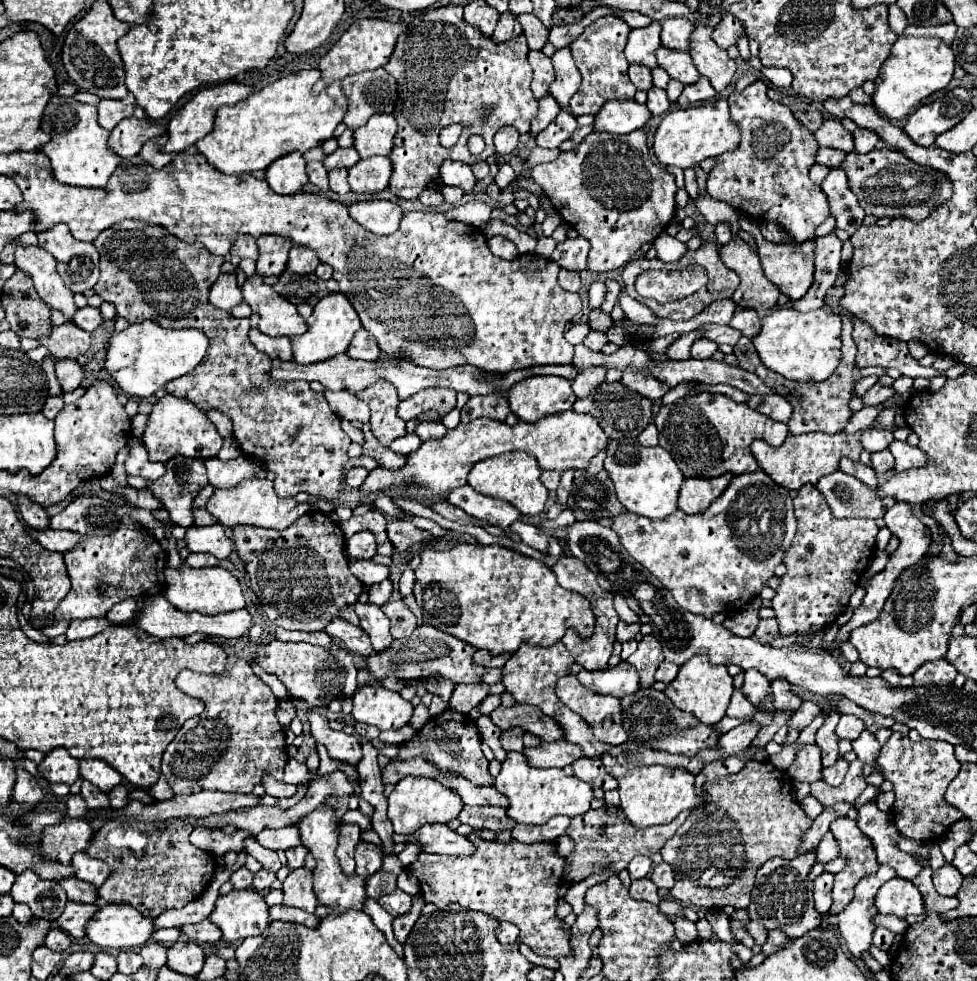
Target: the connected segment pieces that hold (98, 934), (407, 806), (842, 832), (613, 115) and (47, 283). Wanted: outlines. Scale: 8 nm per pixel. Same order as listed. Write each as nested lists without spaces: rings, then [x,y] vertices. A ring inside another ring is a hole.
[[[107,904],[95,912],[95,918],[85,926],[87,938],[107,950],[129,950],[149,942],[153,920],[143,918],[127,904]]]
[[[405,776],[397,782],[395,790],[389,796],[389,810],[387,816],[395,828],[397,834],[413,834],[425,824],[449,824],[453,818],[459,816],[463,810],[463,800],[459,794],[453,794],[449,788],[439,784],[433,778],[417,778],[417,776]]]
[[[837,818],[831,822],[831,832],[839,844],[839,854],[847,860],[847,866],[835,874],[833,886],[833,906],[831,914],[839,914],[853,900],[853,888],[863,876],[875,874],[879,864],[875,860],[875,850],[871,840],[857,828],[851,818]]]
[[[611,100],[595,116],[595,130],[611,134],[629,134],[637,128],[643,128],[649,118],[651,112],[645,104],[637,104],[635,100]]]
[[[19,238],[11,240],[11,244],[15,248],[15,266],[33,278],[43,302],[47,302],[51,308],[61,310],[67,316],[73,316],[77,312],[73,292],[55,272],[55,258],[51,258],[51,254],[47,254],[41,246],[23,246]]]

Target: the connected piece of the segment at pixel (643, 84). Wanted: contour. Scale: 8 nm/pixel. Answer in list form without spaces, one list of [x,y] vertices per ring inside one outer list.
[[[631,64],[629,66],[629,78],[635,84],[637,90],[649,90],[651,84],[651,70],[647,66],[639,66],[639,64]]]

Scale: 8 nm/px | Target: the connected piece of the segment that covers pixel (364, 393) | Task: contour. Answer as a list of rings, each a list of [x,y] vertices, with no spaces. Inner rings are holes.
[[[375,382],[367,390],[361,390],[357,398],[369,404],[371,432],[383,446],[389,446],[395,438],[407,434],[405,420],[397,416],[399,396],[391,382]]]

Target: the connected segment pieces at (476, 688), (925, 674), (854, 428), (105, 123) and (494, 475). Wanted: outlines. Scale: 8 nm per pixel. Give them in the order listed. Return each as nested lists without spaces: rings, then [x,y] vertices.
[[[481,682],[479,684],[457,684],[453,690],[449,708],[467,714],[471,708],[479,706],[485,700],[485,696],[489,694],[487,690],[489,690],[489,686],[481,684]]]
[[[943,658],[943,660],[935,660],[935,662],[927,662],[923,664],[919,670],[915,670],[913,678],[921,684],[931,684],[931,686],[945,686],[945,684],[953,684],[957,676],[957,670]]]
[[[879,404],[879,406],[873,406],[873,408],[861,408],[859,412],[855,412],[855,414],[851,416],[849,424],[845,426],[845,432],[849,432],[849,434],[855,434],[855,432],[859,432],[859,430],[863,430],[863,428],[871,426],[871,422],[877,418],[879,410],[883,410],[883,408],[885,408],[883,404]]]
[[[101,100],[99,102],[99,124],[105,130],[113,130],[123,118],[133,114],[133,104],[125,104],[123,100]]]
[[[511,452],[511,454],[501,454],[499,458],[487,458],[487,460],[477,462],[469,472],[467,484],[471,484],[477,492],[485,496],[501,498],[513,504],[525,516],[535,516],[543,510],[547,502],[547,488],[543,486],[539,476],[541,476],[541,468],[531,454]]]

